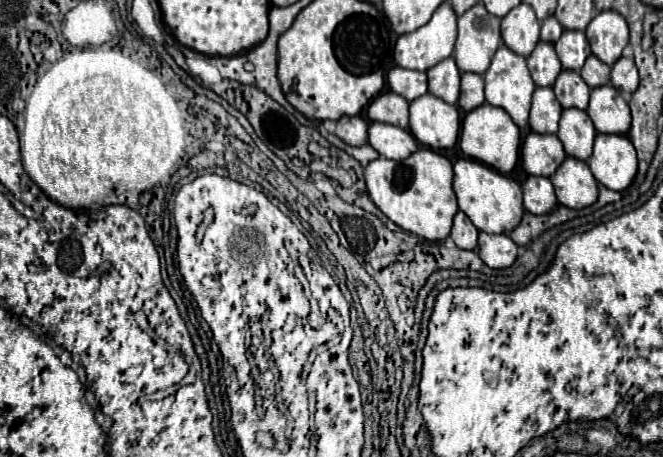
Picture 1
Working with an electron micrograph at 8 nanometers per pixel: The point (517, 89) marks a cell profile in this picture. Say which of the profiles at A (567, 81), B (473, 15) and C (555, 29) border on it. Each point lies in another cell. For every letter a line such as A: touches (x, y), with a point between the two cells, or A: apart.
A: apart
B: touches (492, 57)
C: apart

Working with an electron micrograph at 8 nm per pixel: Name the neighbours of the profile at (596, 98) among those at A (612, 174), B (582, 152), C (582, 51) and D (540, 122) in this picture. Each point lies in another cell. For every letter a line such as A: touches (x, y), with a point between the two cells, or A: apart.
A: touches (612, 133)
B: touches (591, 121)
C: apart
D: apart

